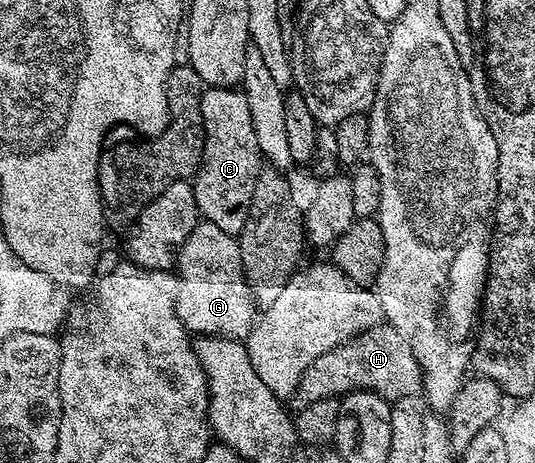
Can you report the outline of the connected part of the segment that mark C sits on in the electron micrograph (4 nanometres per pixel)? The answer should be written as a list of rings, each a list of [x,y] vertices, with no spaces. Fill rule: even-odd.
[[[204,89],[203,95],[211,106],[201,106],[201,116],[207,114],[207,118],[203,121],[203,159],[199,173],[193,179],[197,208],[200,215],[206,221],[217,224],[221,232],[238,236],[245,228],[253,188],[261,169],[261,155],[250,116],[249,100],[246,95],[235,98],[235,89],[231,94],[210,94]],[[219,102],[231,102],[231,106],[219,106]]]

